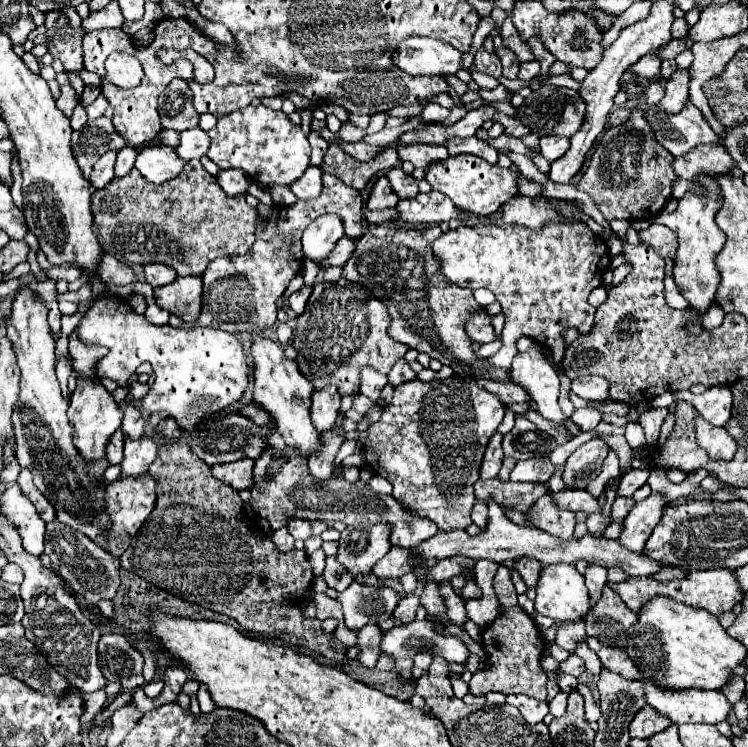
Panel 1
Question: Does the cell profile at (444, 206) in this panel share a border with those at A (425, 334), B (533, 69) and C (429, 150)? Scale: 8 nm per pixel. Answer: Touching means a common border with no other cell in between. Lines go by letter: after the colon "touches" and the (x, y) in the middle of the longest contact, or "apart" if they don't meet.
A: touches (424, 226)
B: apart
C: apart

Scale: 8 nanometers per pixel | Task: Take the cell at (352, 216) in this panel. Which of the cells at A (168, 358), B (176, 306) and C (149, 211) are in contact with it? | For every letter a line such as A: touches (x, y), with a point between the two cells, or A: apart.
A: touches (215, 328)
B: touches (201, 300)
C: touches (237, 253)

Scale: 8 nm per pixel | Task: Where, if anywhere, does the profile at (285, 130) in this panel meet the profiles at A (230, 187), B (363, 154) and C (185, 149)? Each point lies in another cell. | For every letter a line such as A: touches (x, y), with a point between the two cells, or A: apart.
A: touches (238, 168)
B: apart
C: touches (209, 142)

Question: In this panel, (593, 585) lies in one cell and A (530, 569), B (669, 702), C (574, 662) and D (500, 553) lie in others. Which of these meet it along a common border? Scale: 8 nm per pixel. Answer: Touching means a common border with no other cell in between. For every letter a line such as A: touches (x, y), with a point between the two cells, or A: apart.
A: apart
B: apart
C: apart
D: touches (598, 565)

